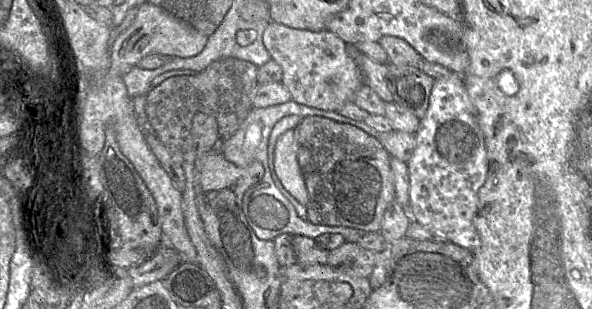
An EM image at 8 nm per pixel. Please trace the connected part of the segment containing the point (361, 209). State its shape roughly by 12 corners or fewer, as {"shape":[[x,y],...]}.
{"shape":[[357,126],[294,135],[315,225],[379,232],[391,155]]}

